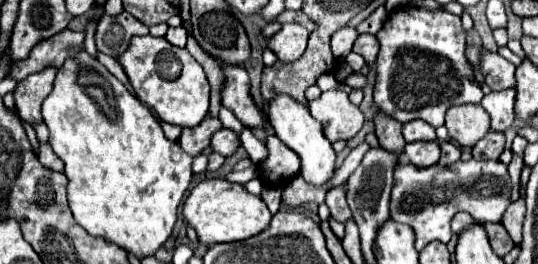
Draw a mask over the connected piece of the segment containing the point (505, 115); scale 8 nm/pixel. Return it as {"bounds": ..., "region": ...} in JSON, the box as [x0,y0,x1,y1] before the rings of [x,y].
{"bounds":[482,90,516,132],"region":[[[516,90],[490,92],[482,98],[482,108],[490,114],[490,130],[504,132],[514,120],[514,98]]]}

